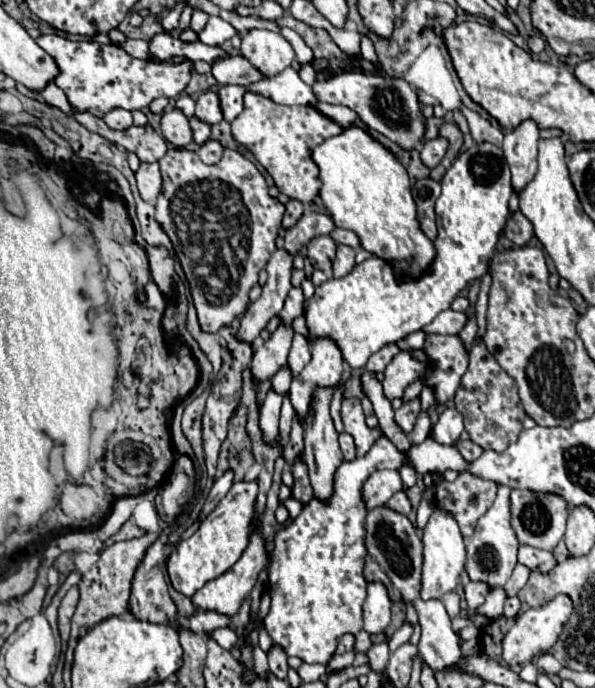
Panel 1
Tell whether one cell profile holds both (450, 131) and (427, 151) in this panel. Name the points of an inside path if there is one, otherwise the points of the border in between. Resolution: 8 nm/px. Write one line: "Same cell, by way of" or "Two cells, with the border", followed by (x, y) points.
Two cells, with the border (431, 169), (440, 165), (448, 151), (449, 142), (440, 135)

